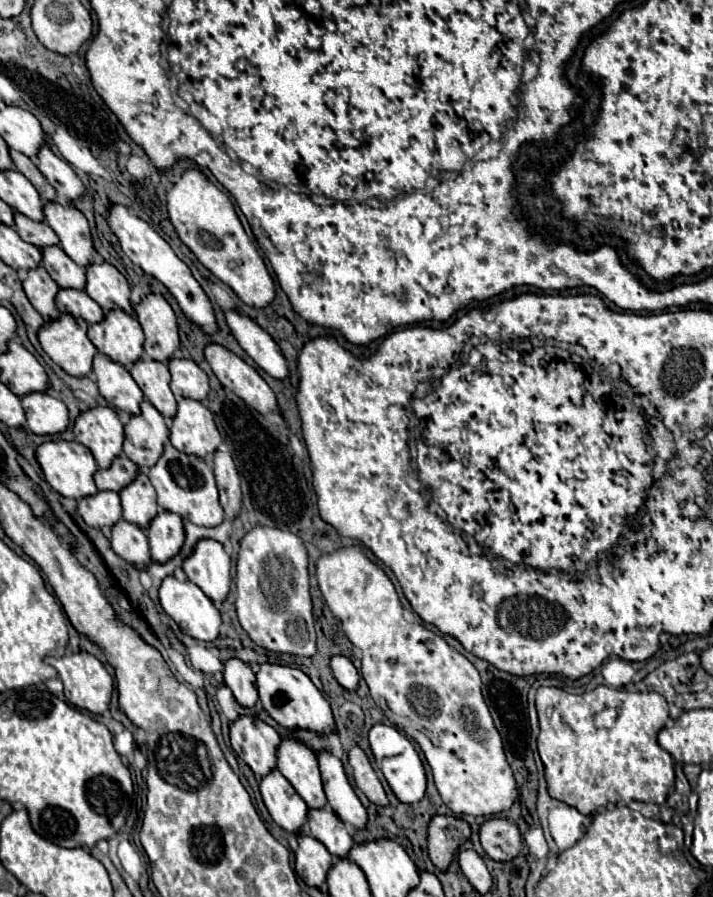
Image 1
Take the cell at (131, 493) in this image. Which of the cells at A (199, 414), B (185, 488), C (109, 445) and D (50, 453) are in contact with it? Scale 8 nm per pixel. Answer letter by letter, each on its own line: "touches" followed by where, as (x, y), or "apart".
A: apart
B: touches (154, 489)
C: apart
D: apart

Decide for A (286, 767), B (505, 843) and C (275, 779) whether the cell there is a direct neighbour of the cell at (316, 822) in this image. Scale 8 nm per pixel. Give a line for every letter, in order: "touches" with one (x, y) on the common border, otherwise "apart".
A: touches (318, 807)
B: apart
C: touches (306, 818)

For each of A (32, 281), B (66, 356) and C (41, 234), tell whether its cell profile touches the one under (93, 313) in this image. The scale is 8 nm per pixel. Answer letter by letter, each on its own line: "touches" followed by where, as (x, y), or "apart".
A: touches (54, 301)
B: touches (76, 316)
C: apart

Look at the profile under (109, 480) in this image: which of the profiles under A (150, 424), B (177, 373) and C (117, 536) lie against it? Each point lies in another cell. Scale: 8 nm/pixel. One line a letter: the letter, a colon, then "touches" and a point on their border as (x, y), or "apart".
A: touches (131, 460)
B: apart
C: apart

